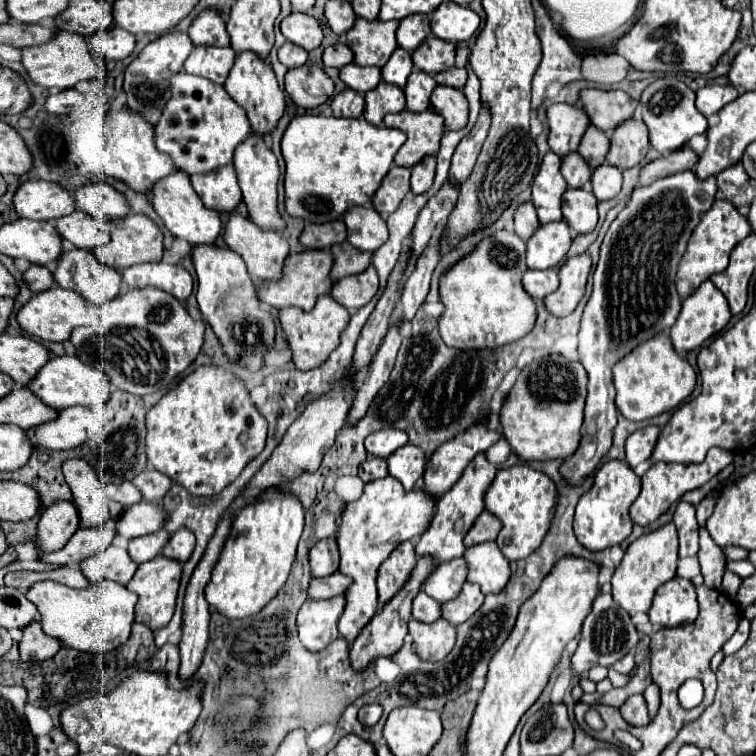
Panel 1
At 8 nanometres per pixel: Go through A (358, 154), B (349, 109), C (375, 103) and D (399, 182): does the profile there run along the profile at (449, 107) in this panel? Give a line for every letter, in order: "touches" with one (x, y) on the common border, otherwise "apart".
A: apart
B: apart
C: apart
D: apart

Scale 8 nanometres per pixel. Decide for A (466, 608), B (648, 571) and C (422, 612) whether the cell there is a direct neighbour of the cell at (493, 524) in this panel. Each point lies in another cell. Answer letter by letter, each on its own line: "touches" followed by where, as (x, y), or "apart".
A: apart
B: apart
C: apart

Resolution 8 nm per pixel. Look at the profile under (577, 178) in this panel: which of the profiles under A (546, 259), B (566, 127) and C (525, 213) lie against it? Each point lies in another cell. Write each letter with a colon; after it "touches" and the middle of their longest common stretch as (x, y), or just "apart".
A: apart
B: touches (569, 154)
C: apart

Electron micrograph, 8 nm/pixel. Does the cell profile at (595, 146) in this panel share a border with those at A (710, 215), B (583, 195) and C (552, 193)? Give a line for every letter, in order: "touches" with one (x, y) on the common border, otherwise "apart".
A: apart
B: apart
C: apart

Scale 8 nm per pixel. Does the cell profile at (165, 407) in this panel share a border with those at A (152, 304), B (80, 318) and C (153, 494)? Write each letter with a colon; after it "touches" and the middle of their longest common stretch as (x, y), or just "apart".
A: touches (173, 383)
B: apart
C: touches (157, 470)

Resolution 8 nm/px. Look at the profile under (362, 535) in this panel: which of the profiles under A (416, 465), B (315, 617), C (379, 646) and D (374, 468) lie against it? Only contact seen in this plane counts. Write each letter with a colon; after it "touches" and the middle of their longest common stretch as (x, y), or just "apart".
A: touches (401, 484)
B: touches (340, 615)
C: touches (366, 623)
D: touches (377, 479)

